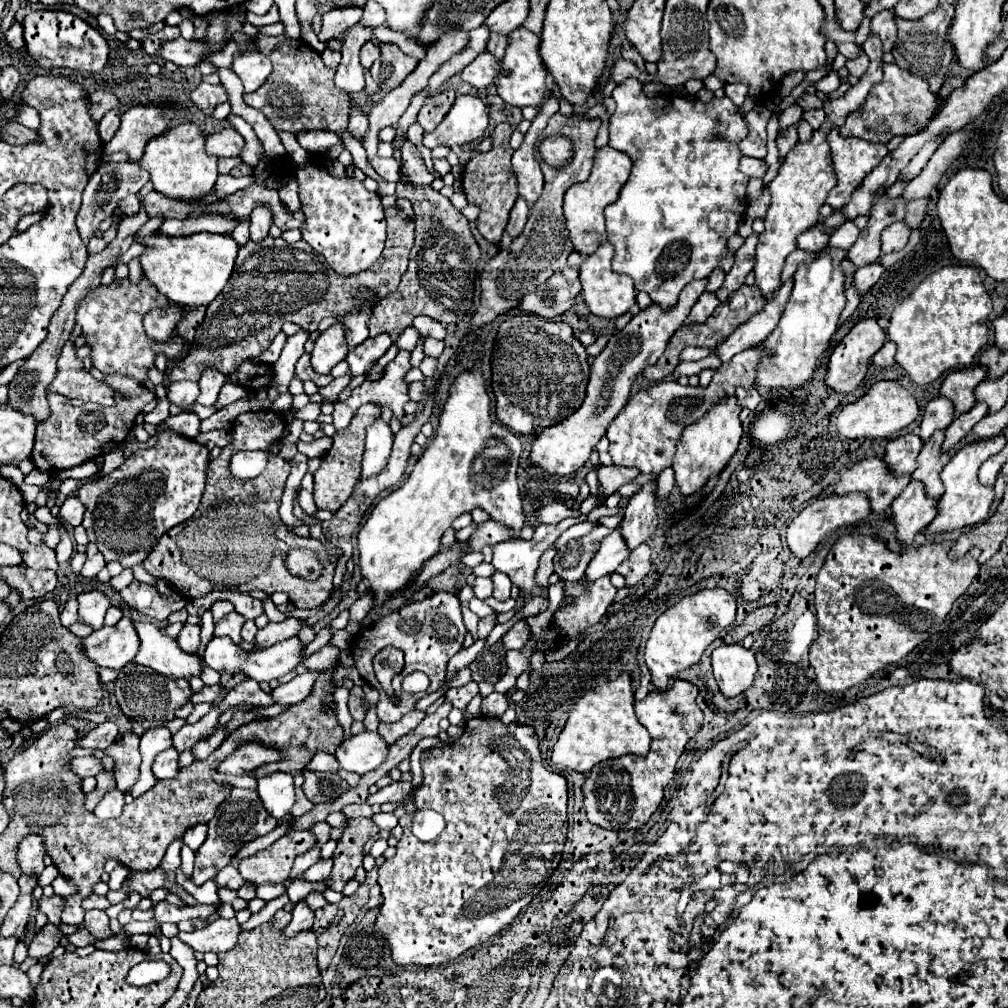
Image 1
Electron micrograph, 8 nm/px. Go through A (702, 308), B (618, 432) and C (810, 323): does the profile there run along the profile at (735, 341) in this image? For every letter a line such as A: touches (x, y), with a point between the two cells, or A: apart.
A: apart
B: touches (740, 352)
C: touches (781, 311)

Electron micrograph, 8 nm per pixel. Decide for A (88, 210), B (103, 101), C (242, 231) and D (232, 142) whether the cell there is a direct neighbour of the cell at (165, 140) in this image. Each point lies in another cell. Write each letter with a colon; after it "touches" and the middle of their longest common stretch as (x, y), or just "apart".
A: touches (145, 170)
B: apart
C: apart
D: touches (207, 151)

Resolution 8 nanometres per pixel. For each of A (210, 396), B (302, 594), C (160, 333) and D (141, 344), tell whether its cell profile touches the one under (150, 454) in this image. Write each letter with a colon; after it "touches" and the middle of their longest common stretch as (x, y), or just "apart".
A: apart
B: touches (184, 520)
C: apart
D: apart

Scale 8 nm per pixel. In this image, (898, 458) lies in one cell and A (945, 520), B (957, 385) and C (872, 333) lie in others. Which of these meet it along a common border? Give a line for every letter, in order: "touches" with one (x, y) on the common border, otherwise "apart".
A: apart
B: apart
C: apart

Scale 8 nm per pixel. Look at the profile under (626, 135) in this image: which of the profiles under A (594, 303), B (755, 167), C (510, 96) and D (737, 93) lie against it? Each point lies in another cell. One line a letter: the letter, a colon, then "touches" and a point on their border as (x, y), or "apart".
A: touches (618, 272)
B: touches (740, 170)
C: apart
D: touches (731, 101)

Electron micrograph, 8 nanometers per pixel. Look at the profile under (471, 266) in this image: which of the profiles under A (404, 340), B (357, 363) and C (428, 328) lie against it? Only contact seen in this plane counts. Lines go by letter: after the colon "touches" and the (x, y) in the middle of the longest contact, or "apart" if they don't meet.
A: touches (401, 331)
B: touches (383, 332)
C: touches (431, 318)

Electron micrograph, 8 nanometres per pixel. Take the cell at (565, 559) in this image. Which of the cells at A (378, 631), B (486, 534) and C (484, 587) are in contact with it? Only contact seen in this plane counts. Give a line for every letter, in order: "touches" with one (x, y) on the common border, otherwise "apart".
A: apart
B: apart
C: apart

